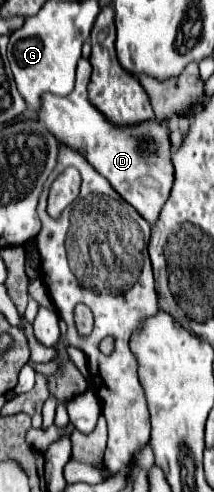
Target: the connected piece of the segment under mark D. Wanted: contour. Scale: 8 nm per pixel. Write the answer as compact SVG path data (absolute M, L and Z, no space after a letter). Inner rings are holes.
M80 59L78 63L78 77L76 87L66 97L44 95L42 97L42 111L38 119L54 133L62 143L78 149L86 161L110 181L116 193L124 201L128 201L150 225L158 219L160 209L164 207L172 181L174 181L174 167L172 167L172 143L170 131L166 121L142 121L128 127L118 127L110 123L88 99L86 79L90 81L92 65L88 59Z

